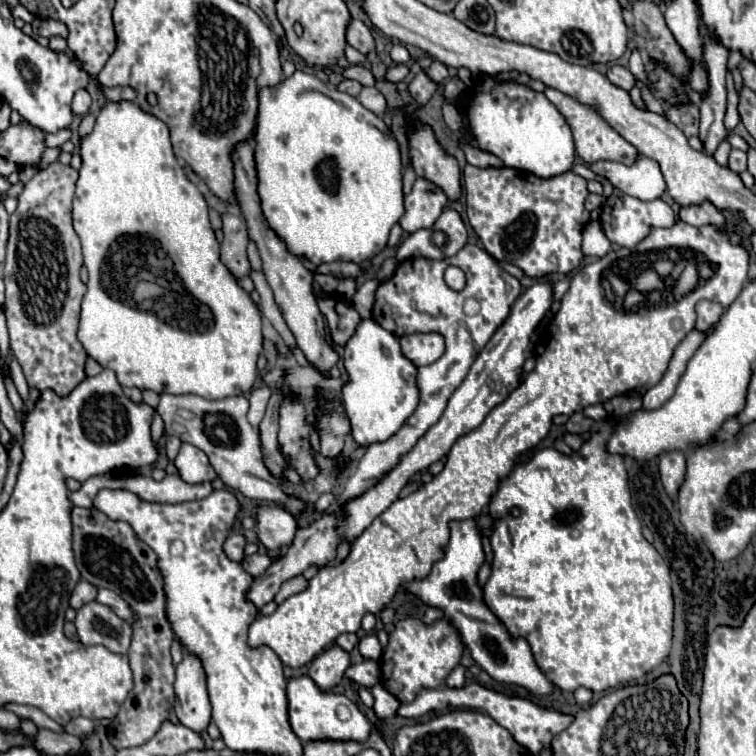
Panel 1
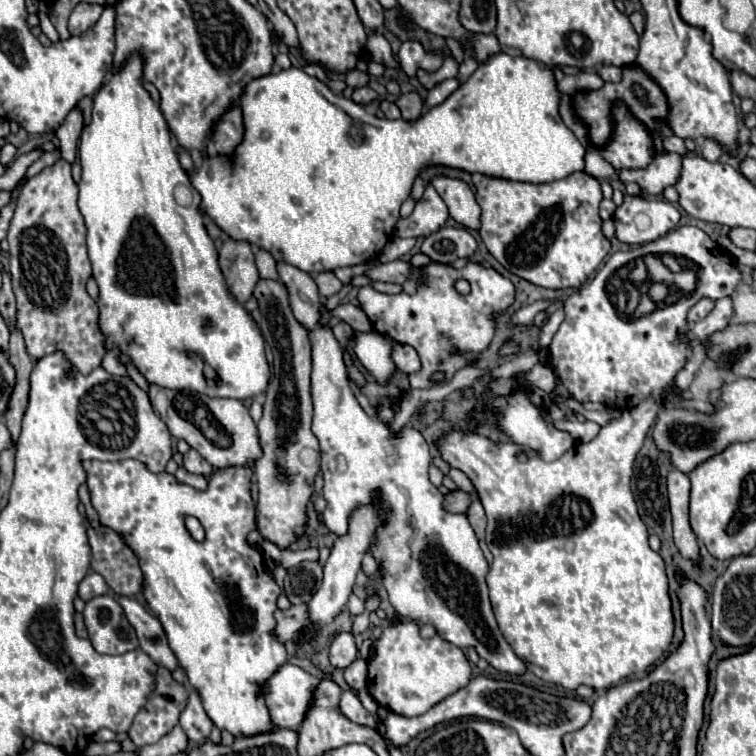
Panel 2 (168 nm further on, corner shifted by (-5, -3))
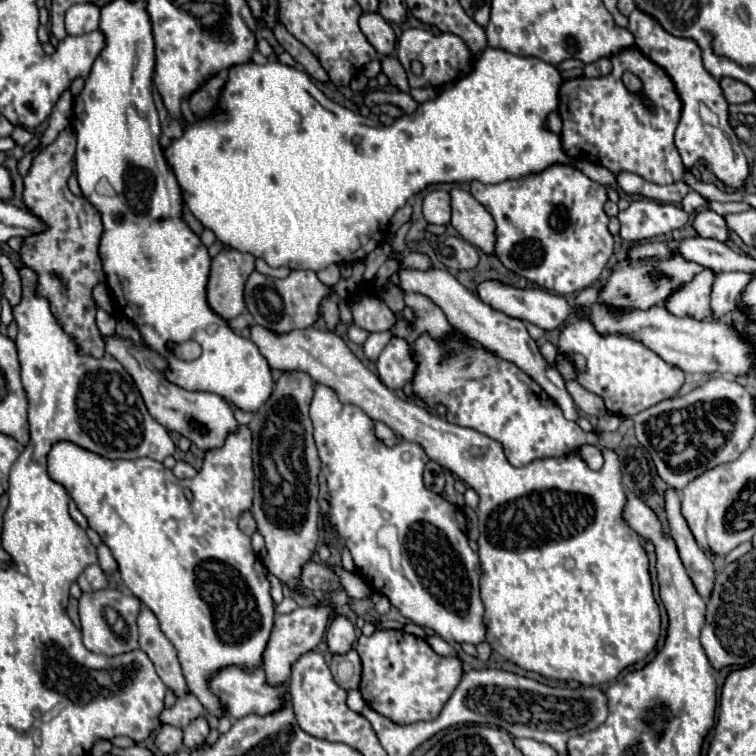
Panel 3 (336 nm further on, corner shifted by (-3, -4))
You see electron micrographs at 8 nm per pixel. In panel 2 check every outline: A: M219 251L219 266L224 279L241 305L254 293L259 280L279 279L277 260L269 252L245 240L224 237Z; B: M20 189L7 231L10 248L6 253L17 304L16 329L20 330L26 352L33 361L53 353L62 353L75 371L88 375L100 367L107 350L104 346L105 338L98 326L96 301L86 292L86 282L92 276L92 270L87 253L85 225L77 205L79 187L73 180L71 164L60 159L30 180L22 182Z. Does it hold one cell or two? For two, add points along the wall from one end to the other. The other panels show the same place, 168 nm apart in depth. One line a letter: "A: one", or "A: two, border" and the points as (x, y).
A: two, border (251, 245), (250, 249), (253, 253), (260, 279)
B: one

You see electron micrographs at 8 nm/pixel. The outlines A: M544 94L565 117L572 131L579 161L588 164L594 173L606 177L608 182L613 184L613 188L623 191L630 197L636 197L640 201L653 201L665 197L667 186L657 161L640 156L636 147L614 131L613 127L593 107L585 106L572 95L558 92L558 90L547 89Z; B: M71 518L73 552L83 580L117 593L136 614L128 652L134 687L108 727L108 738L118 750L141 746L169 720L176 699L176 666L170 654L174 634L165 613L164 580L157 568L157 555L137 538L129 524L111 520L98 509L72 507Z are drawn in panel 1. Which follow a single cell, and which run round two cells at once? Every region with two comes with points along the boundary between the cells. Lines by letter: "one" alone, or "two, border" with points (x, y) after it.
A: two, border (639, 155), (633, 163), (628, 165), (616, 160), (606, 159), (597, 160), (589, 165)
B: one

